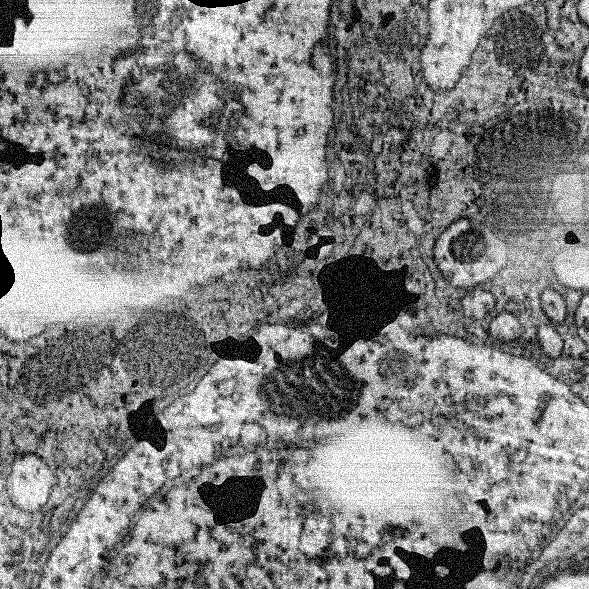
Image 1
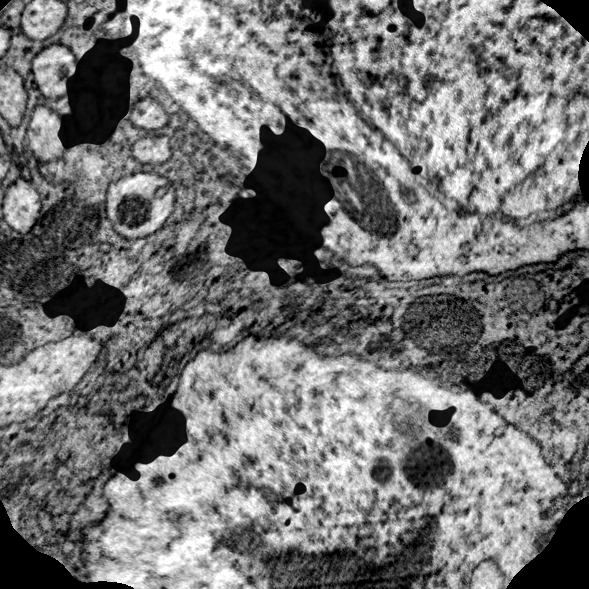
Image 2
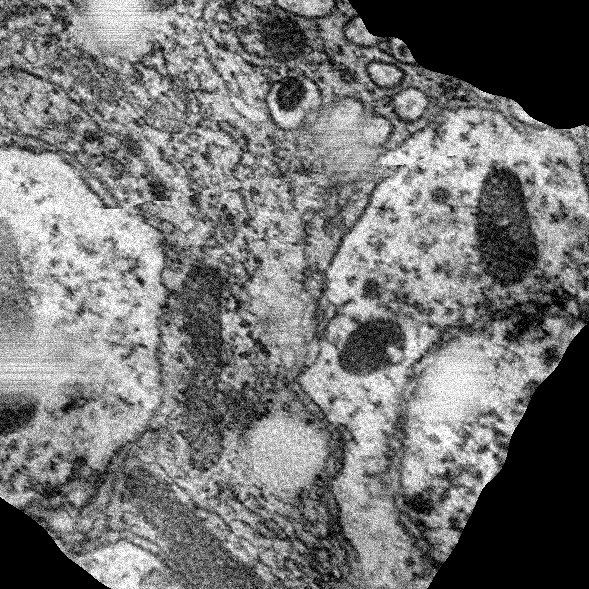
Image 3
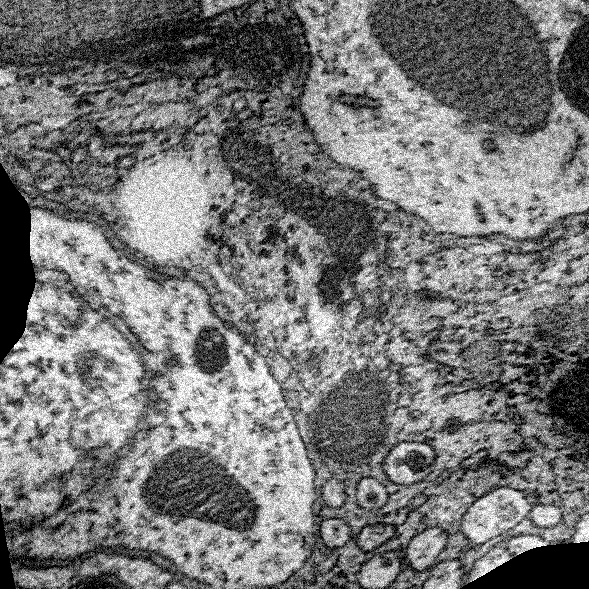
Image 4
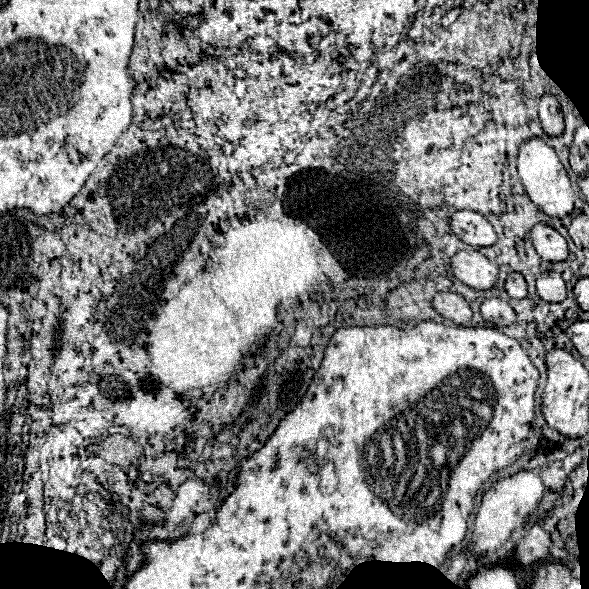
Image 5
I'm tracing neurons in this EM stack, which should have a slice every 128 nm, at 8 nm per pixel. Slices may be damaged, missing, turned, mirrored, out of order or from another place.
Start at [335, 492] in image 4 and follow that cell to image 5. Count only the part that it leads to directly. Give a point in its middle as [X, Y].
[453, 307]

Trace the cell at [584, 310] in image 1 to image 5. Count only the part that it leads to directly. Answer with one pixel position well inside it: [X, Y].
[551, 286]

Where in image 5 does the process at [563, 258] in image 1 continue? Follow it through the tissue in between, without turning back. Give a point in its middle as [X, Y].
[551, 246]

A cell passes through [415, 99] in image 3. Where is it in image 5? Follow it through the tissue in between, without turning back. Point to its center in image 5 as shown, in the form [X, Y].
[494, 310]

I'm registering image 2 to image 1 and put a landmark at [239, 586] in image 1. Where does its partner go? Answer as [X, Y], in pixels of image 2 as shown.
[513, 89]

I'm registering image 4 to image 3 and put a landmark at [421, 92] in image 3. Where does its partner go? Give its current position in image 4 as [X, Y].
[342, 551]

